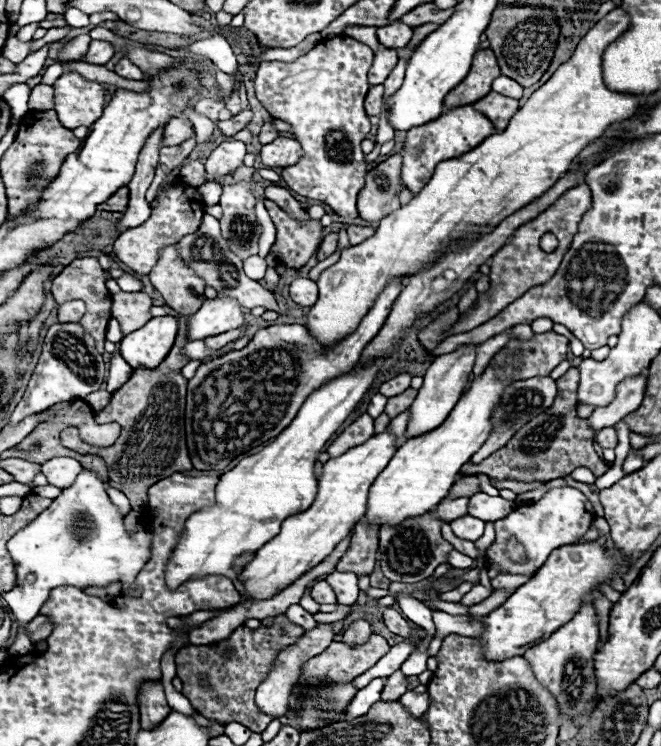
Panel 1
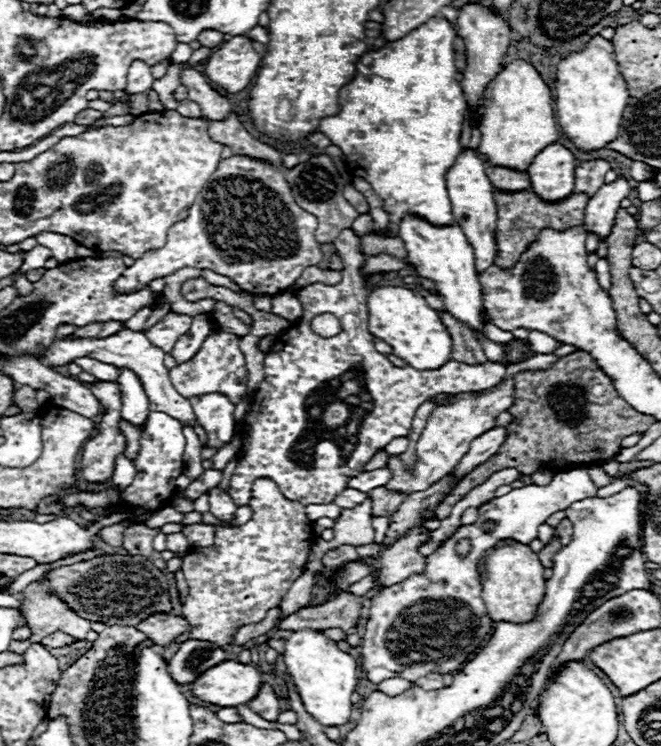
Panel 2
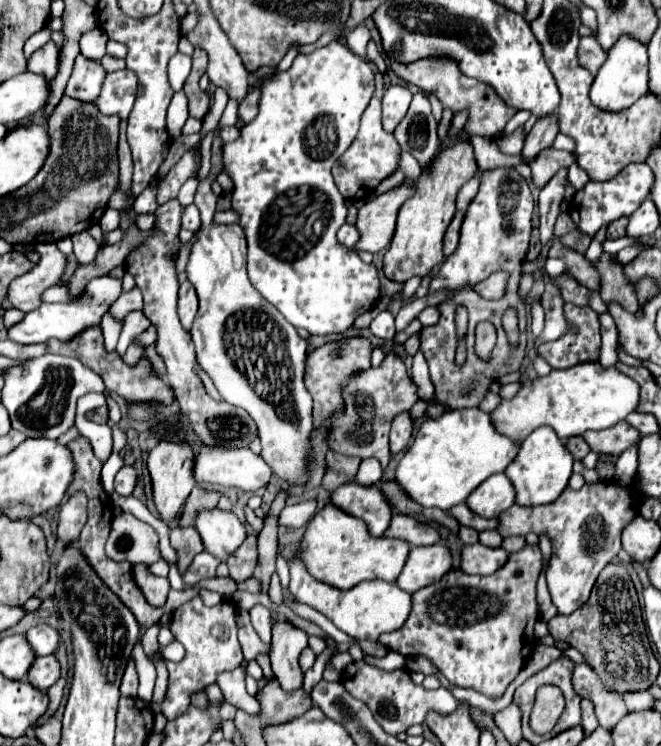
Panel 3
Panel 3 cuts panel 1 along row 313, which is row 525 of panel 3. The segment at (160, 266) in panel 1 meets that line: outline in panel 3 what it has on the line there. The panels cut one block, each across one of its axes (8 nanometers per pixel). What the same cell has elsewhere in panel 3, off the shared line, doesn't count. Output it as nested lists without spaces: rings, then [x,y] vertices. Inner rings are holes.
[[[196,486],[184,502],[184,510],[178,518],[178,526],[184,526],[184,528],[194,526],[192,520],[196,520],[198,512],[202,512],[204,508],[214,508],[218,504],[218,500],[220,500],[218,492],[206,492],[206,490]]]

